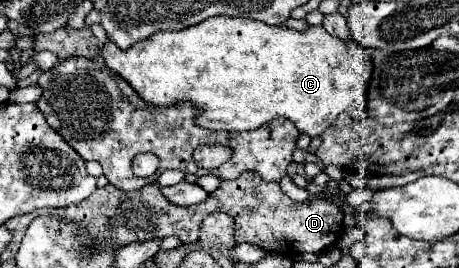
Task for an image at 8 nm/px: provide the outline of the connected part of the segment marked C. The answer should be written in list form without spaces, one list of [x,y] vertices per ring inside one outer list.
[[[213,16],[209,20],[203,20],[201,24],[195,24],[191,28],[185,28],[185,30],[177,30],[177,32],[157,32],[137,44],[133,44],[131,48],[127,50],[121,50],[115,42],[107,42],[103,48],[101,48],[101,58],[105,60],[105,64],[117,72],[121,78],[125,78],[129,82],[129,86],[147,102],[147,104],[153,104],[153,106],[175,106],[179,102],[189,102],[193,104],[199,114],[195,118],[195,122],[201,126],[201,128],[207,128],[207,130],[253,130],[253,128],[259,128],[267,122],[271,122],[273,118],[287,118],[291,120],[299,132],[305,132],[309,134],[311,138],[313,136],[321,136],[323,130],[327,126],[331,126],[335,122],[335,118],[345,112],[349,114],[351,118],[355,120],[365,120],[367,118],[367,86],[369,86],[369,80],[371,80],[371,58],[367,54],[367,50],[363,46],[357,46],[357,42],[349,40],[349,42],[343,42],[331,34],[325,32],[323,26],[309,26],[309,30],[305,32],[297,32],[297,30],[291,30],[291,28],[285,28],[285,26],[267,26],[267,24],[261,24],[257,20],[249,20],[249,18],[233,18],[233,16]]]

